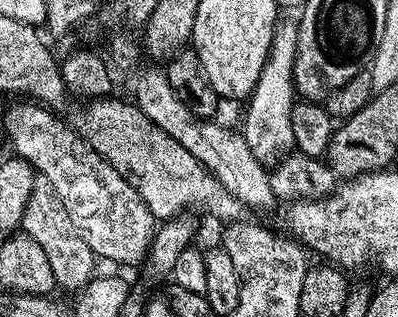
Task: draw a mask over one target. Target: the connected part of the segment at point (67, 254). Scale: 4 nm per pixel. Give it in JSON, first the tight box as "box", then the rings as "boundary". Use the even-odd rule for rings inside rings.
{"box":[22,177,98,293],"boundary":[[[37,177],[32,186],[30,201],[24,210],[22,224],[23,234],[34,237],[38,245],[42,245],[42,253],[46,253],[46,261],[50,261],[50,269],[54,269],[57,288],[69,287],[73,293],[80,293],[97,274],[98,256],[86,245],[82,233],[74,229],[74,221],[70,221],[70,213],[66,213],[66,205],[62,205],[62,197],[54,193],[54,185],[42,177]]]}

